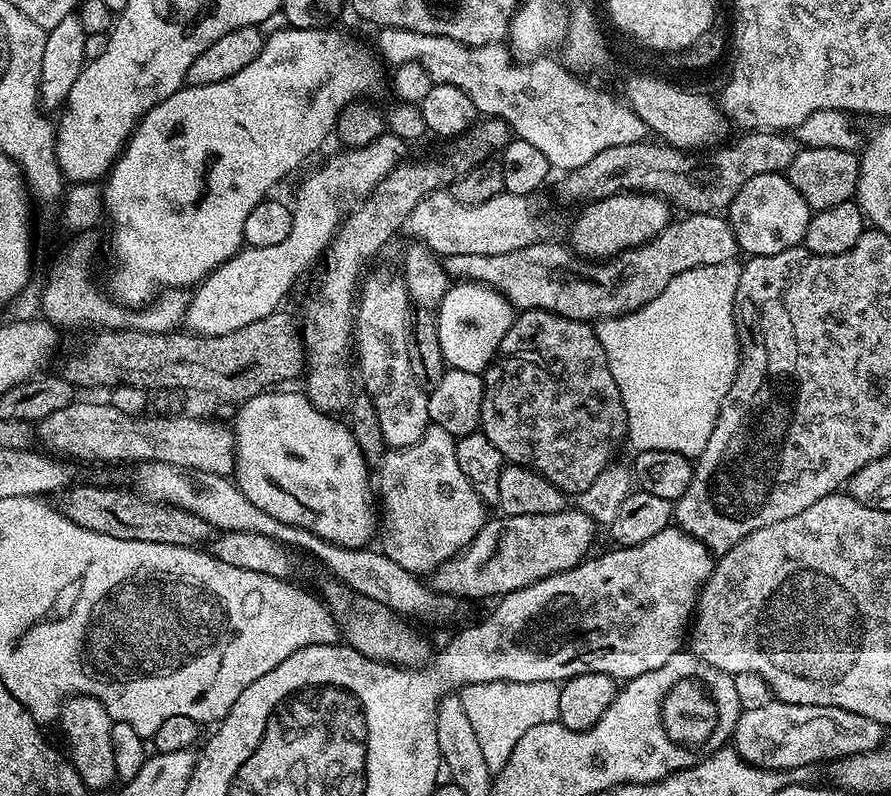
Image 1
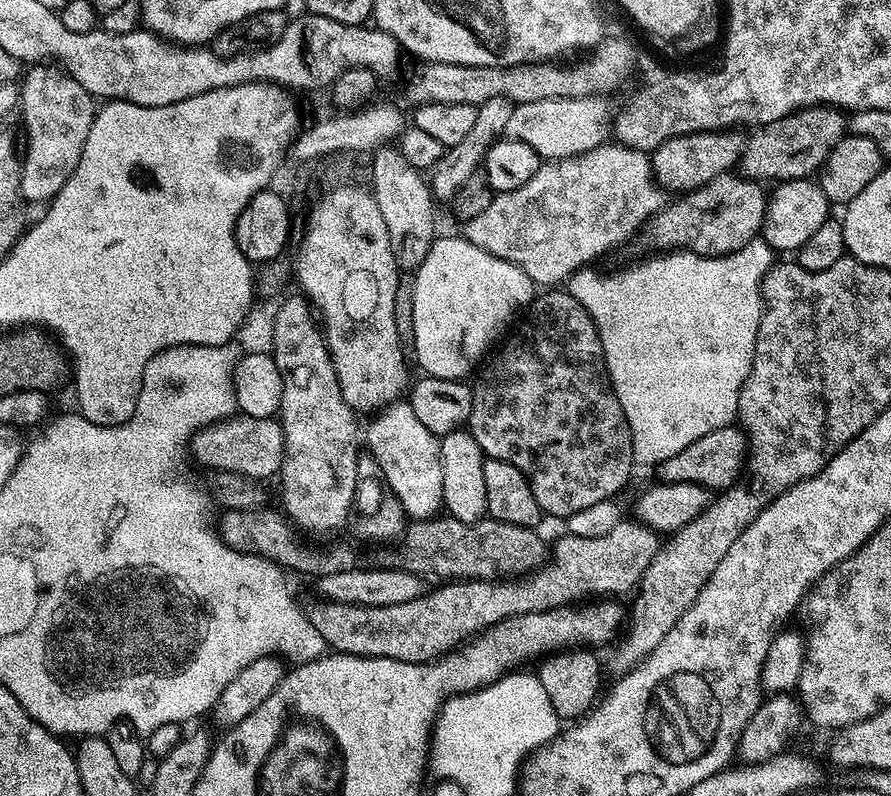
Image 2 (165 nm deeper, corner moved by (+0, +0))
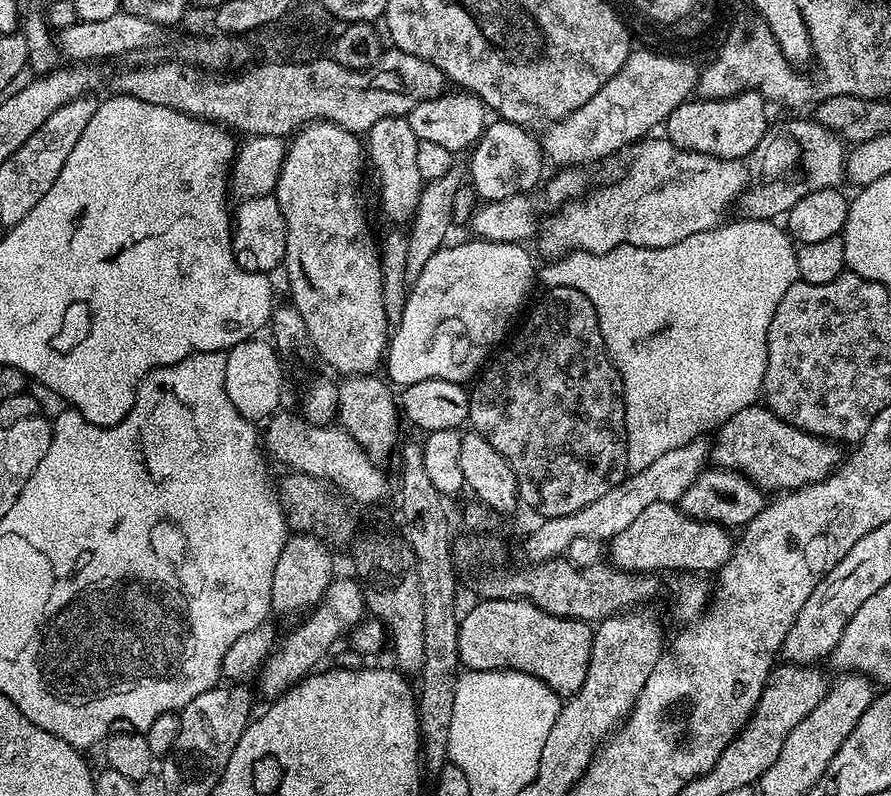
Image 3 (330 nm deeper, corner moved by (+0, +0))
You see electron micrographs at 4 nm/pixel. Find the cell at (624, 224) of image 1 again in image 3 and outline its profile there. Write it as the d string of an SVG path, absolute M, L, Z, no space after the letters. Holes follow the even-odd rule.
M739 92L724 100L690 98L680 104L664 121L662 128L666 138L674 146L687 152L713 156L718 160L739 160L752 155L752 151L768 133L770 119L763 96L758 92Z

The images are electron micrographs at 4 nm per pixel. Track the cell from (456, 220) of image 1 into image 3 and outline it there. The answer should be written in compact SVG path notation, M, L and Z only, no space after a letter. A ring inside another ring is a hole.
M653 138L645 139L643 142L635 145L636 153L632 156L632 161L628 164L628 173L621 180L616 180L613 184L608 184L605 188L600 188L597 192L589 194L585 200L581 198L573 199L571 202L565 203L560 209L561 212L556 212L548 221L543 221L542 227L538 232L540 238L540 248L545 252L545 257L555 258L564 256L567 252L593 252L594 254L602 254L609 252L619 246L619 244L629 244L630 246L638 246L639 248L661 248L662 246L674 246L678 242L682 242L682 238L690 238L690 234L698 234L699 232L710 232L713 228L721 227L722 221L725 219L724 211L731 206L732 203L737 203L738 197L743 193L748 183L748 173L745 165L739 160L718 160L713 156L698 154L697 152L687 152L671 144L667 138L660 140L652 140Z

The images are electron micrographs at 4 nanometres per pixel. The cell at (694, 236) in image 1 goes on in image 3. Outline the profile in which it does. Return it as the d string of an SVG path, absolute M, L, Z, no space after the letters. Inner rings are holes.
M813 119L773 123L764 135L764 140L746 160L748 183L742 193L743 215L750 220L775 221L806 194L814 190L840 188L845 183L845 155L844 141Z

